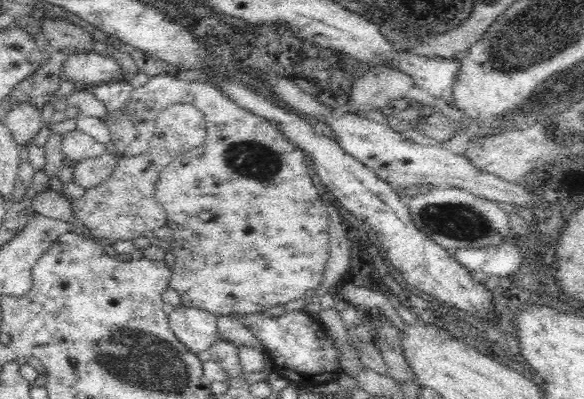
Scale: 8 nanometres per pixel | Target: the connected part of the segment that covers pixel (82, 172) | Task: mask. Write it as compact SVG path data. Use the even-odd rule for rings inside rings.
M103 153L101 157L95 157L95 159L77 162L73 164L73 181L86 190L97 187L97 185L103 185L109 179L117 163L118 156L111 156L111 154L106 153Z

